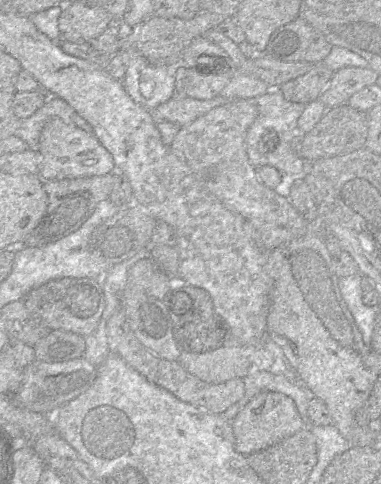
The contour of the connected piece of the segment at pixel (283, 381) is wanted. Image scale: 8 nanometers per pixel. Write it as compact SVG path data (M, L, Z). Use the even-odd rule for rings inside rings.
M252 371L242 380L245 384L244 395L221 414L224 419L231 422L253 397L261 392L272 391L289 396L304 421L304 428L311 426L307 417L308 402L314 396L311 391L304 391L286 377L267 371Z

